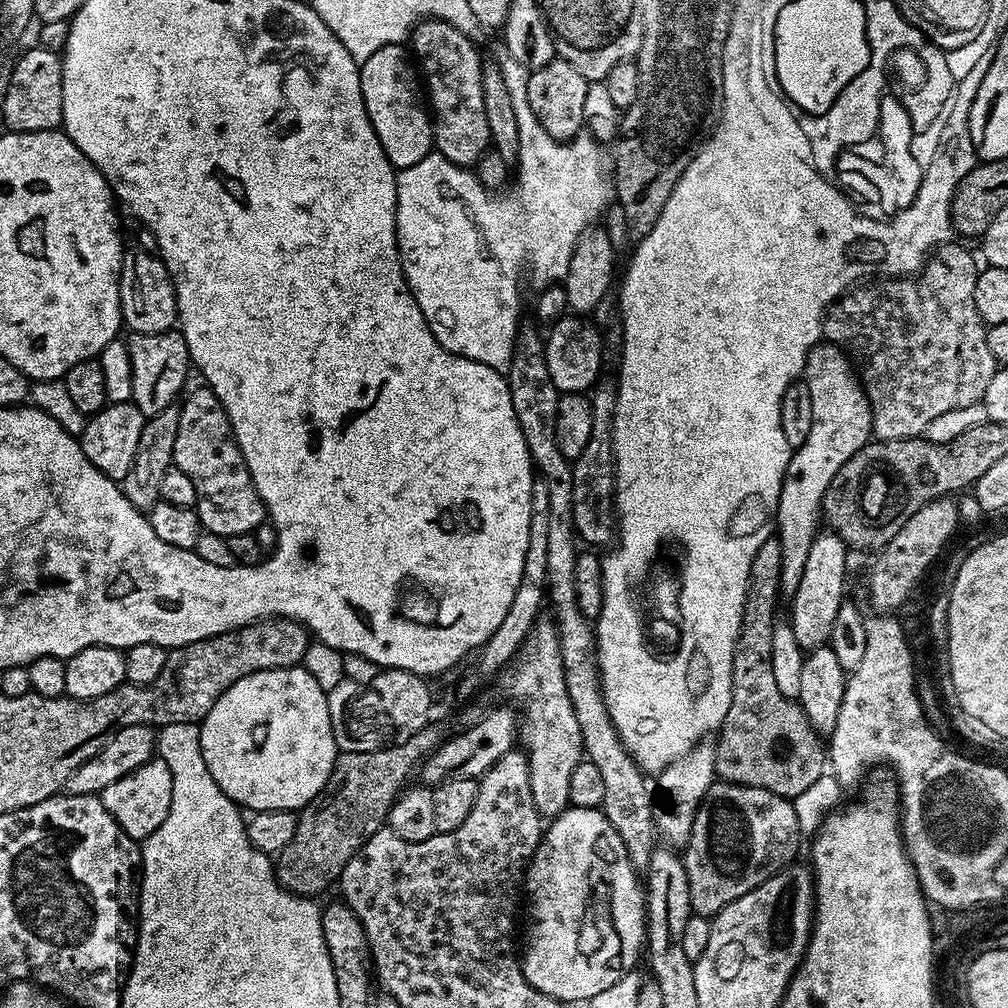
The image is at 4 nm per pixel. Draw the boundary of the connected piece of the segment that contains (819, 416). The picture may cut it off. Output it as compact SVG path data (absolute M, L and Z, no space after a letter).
M821 342L811 350L808 351L808 357L804 363L804 371L802 373L802 379L807 384L810 390L810 402L814 402L814 426L810 426L810 435L806 438L806 442L802 442L800 448L795 449L790 458L790 462L786 466L784 471L784 477L782 478L782 490L780 491L780 497L778 498L778 506L776 507L776 515L774 517L774 536L775 539L780 541L780 591L785 597L790 598L798 590L798 582L802 578L802 570L806 570L806 557L810 554L810 546L814 542L814 538L818 534L818 527L816 528L816 520L821 519L822 505L824 503L824 495L826 490L830 486L830 482L834 482L834 474L838 474L838 470L842 470L842 466L850 459L859 448L864 447L869 443L872 436L872 407L868 404L868 395L864 392L864 385L860 382L860 377L852 363L849 360L847 354L841 350L836 344L829 344L827 342Z

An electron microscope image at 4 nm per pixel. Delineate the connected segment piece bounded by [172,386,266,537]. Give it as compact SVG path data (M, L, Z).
M201 386L190 392L183 397L184 404L182 400L179 405L178 438L174 442L172 462L182 474L190 477L194 490L198 490L195 509L200 527L223 537L255 533L259 524L265 523L266 509L252 484L226 410L211 388Z

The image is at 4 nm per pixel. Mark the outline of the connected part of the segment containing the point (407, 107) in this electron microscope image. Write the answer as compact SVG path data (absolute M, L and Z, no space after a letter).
M387 44L359 65L360 85L368 117L386 158L397 170L415 169L434 148L434 124L427 109L417 103L417 86L420 84L408 71L408 62L402 51L401 45Z

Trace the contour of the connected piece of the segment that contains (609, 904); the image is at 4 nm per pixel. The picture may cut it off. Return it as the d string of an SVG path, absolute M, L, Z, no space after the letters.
M569 806L551 821L552 824L543 829L540 845L532 855L532 861L528 864L528 870L524 873L523 891L526 893L526 904L528 900L528 941L522 944L522 963L524 966L524 977L530 984L542 990L542 994L550 994L550 998L561 1002L567 1000L583 1000L589 1002L596 994L607 990L619 979L633 971L637 967L636 959L641 959L642 949L646 944L646 894L642 889L642 880L638 877L637 869L633 868L630 858L626 854L626 846L622 846L622 838L618 838L618 830L610 826L603 811L597 808L576 808Z

